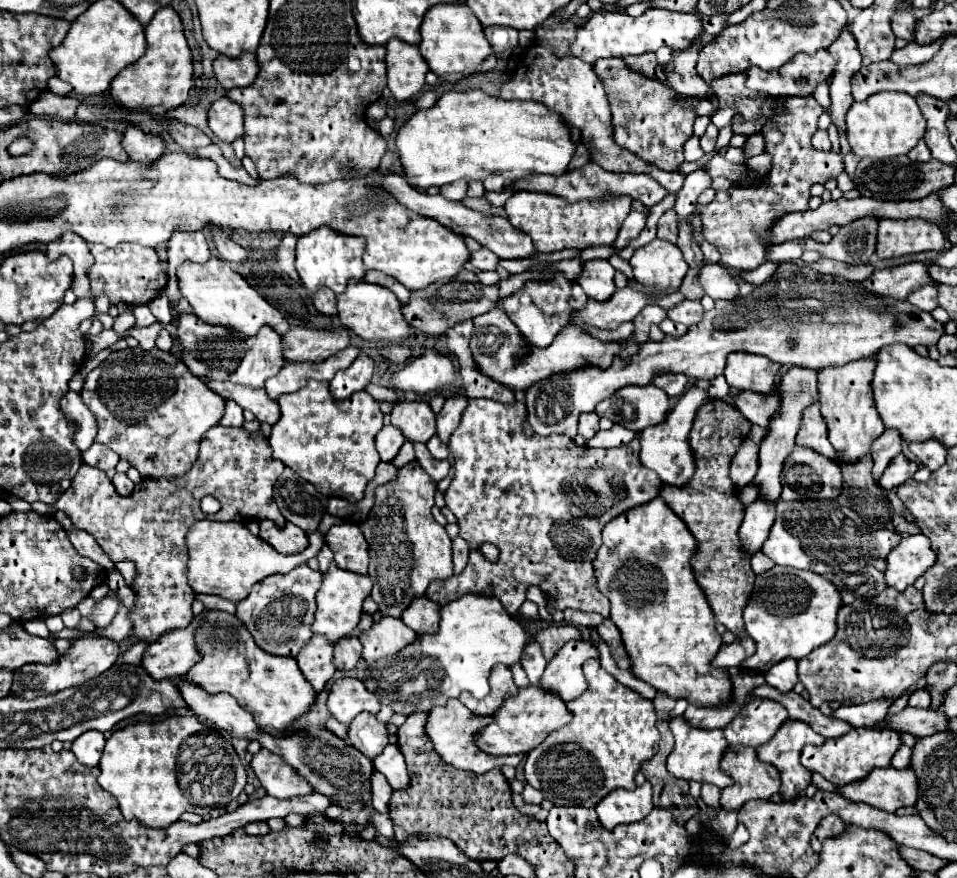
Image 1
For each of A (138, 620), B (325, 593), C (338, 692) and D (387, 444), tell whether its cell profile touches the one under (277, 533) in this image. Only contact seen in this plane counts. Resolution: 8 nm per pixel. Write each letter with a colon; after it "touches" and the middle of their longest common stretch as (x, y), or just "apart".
A: touches (274, 521)
B: apart
C: apart
D: apart

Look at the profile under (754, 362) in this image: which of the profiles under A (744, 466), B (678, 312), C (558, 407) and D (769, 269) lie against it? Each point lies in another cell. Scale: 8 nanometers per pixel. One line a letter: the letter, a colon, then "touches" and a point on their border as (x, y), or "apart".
A: apart
B: apart
C: touches (750, 353)
D: apart

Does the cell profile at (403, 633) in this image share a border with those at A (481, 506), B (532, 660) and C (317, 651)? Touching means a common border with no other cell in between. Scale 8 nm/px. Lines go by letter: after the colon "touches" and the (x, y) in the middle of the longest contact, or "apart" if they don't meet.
A: apart
B: apart
C: apart

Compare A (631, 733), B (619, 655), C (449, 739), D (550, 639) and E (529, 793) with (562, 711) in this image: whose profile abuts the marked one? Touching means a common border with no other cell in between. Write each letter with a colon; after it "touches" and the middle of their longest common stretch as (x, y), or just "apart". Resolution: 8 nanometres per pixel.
A: touches (554, 730)
B: apart
C: touches (489, 752)
D: apart
E: apart

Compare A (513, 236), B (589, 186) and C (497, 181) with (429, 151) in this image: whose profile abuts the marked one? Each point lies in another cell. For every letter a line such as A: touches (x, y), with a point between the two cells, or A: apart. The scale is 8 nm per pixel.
A: touches (409, 183)
B: touches (540, 173)
C: touches (497, 174)

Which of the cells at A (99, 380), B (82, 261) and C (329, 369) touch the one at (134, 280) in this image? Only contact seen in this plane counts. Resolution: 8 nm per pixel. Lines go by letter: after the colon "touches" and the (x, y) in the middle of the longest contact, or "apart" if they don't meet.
A: apart
B: touches (88, 268)
C: apart

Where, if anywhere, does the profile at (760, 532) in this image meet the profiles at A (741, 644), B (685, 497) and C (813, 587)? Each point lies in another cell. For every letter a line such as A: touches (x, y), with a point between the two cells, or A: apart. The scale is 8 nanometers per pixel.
A: apart
B: touches (738, 536)
C: apart

